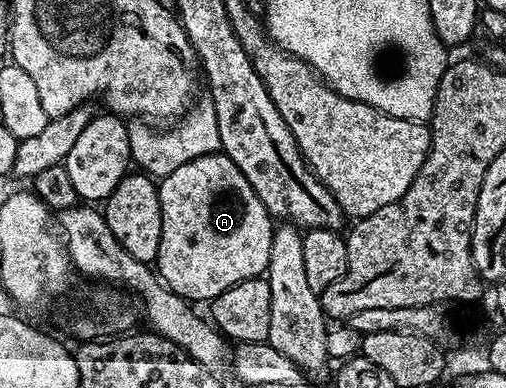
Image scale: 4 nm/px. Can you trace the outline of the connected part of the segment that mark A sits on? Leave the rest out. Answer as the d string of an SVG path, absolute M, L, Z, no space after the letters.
M222 152L181 164L158 183L161 244L157 274L168 290L192 303L221 296L241 280L258 278L269 264L273 219L249 180Z

